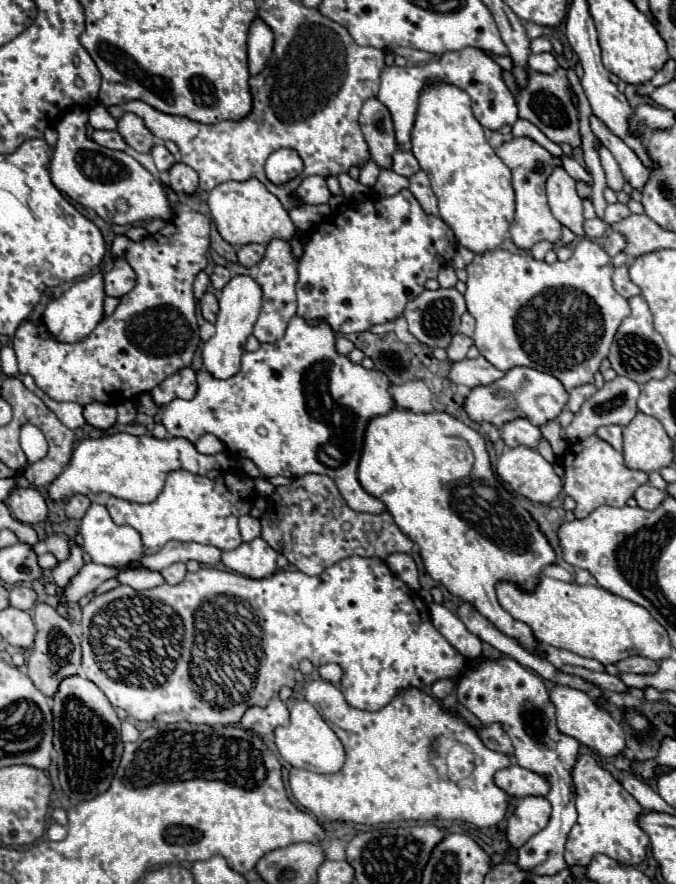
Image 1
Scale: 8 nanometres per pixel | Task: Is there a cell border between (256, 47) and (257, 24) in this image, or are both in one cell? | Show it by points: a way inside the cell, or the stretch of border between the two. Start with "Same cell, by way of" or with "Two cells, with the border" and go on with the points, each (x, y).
Same cell, by way of (258, 36)

